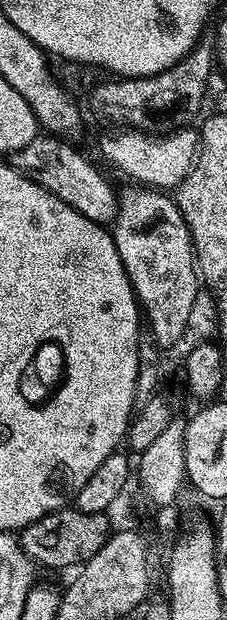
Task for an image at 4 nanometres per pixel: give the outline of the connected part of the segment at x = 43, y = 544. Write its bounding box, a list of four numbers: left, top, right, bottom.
[17,506,113,568]

